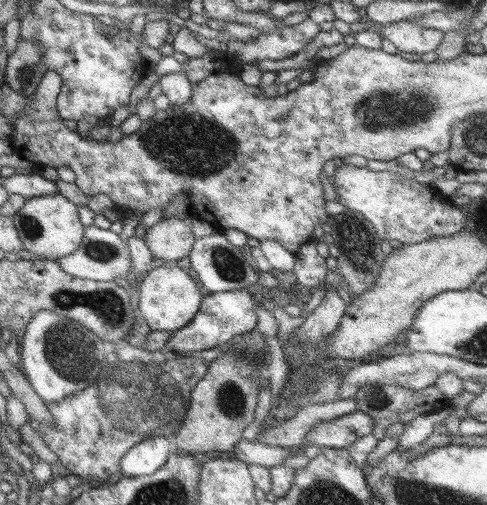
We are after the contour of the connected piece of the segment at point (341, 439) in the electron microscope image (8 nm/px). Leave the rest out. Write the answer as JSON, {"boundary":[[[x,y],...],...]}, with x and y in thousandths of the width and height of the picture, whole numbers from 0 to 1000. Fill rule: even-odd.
{"boundary":[[[741,814],[659,836],[628,865],[622,887],[653,883],[657,887],[717,889],[731,871],[756,863],[766,853],[768,832]]]}

